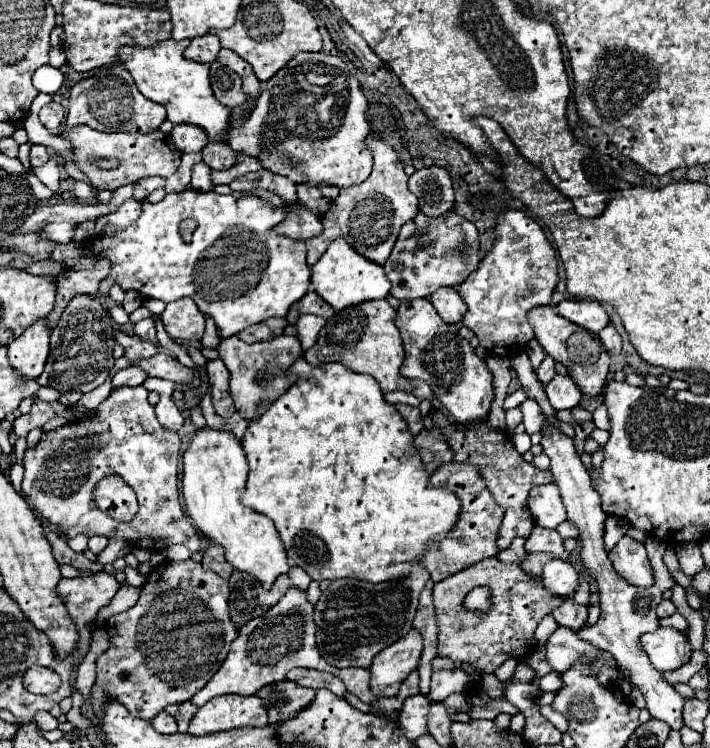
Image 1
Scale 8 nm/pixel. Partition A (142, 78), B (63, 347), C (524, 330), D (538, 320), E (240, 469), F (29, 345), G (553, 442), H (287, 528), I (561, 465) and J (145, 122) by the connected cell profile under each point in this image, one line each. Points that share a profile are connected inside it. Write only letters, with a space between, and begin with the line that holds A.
A
B
C
D
E
F
G I
H
J

